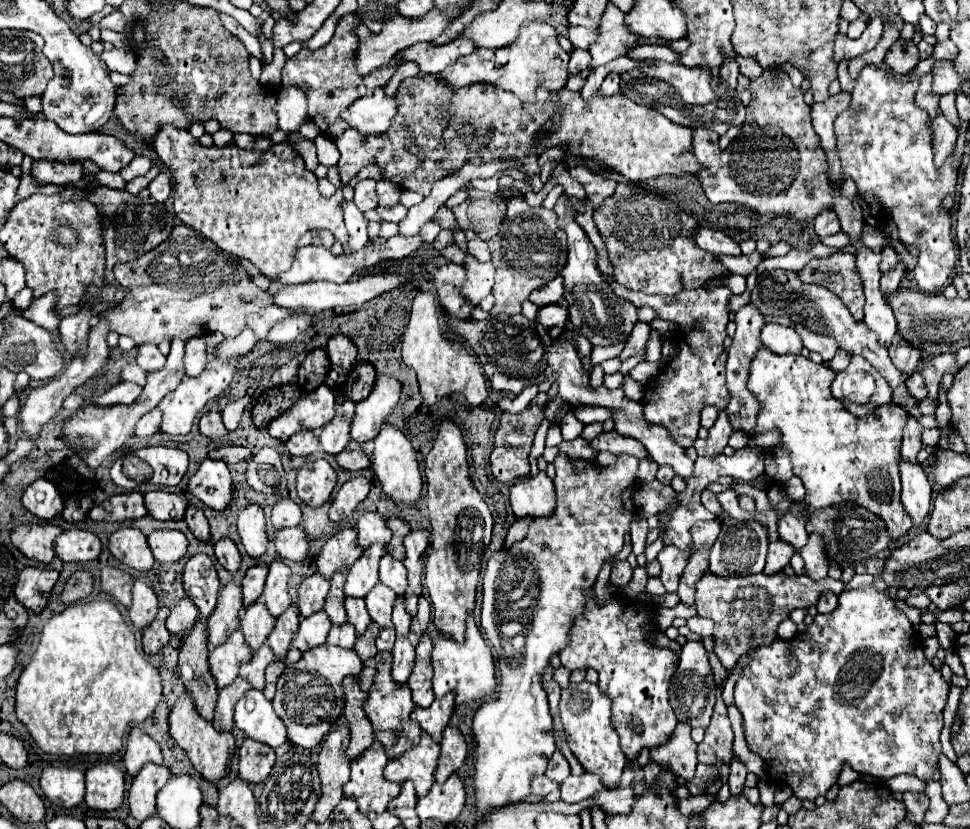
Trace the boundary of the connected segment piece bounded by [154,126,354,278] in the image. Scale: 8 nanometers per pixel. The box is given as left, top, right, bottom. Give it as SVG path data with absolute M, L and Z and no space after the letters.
M162 126L154 136L154 150L158 158L172 170L176 178L174 188L174 210L176 216L190 228L198 230L206 238L210 238L218 248L248 258L264 276L276 278L278 274L286 272L294 256L298 254L298 240L310 228L326 228L334 234L334 238L344 246L344 254L354 254L348 246L348 232L344 225L342 190L344 184L336 190L332 198L324 198L318 192L318 178L312 170L306 168L304 160L296 156L290 144L276 144L268 152L254 152L254 150L240 150L236 144L228 146L210 146L204 148L198 140L182 128Z

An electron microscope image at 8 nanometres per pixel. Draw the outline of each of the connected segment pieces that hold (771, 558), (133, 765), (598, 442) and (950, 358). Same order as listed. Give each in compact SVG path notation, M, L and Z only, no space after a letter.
M784 540L770 542L764 572L766 572L766 574L776 574L776 572L784 570L784 566L790 562L792 554L794 554L794 548L790 548L790 544L786 544Z
M134 726L128 734L124 766L130 776L136 776L146 762L162 764L162 752L160 752L160 746L142 728Z
M616 430L612 432L602 432L600 436L596 436L590 446L600 452L600 450L610 450L612 454L620 454L620 452L628 452L636 458L646 458L648 452L646 448L642 448L642 444L638 444L636 440L630 440L630 438L624 438L620 436Z
M938 354L924 366L922 376L926 380L930 400L938 398L938 384L942 380L942 376L952 370L954 370L954 354Z

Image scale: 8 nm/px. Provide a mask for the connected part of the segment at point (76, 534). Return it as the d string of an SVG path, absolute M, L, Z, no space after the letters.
M64 530L54 542L56 558L62 562L88 562L100 556L102 544L90 530Z

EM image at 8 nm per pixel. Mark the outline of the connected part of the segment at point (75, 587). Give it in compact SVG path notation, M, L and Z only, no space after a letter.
M78 570L78 572L74 572L74 574L66 580L64 590L60 592L58 600L64 602L64 604L82 600L82 598L86 598L86 596L92 592L92 584L94 584L92 574L86 572L86 570Z

